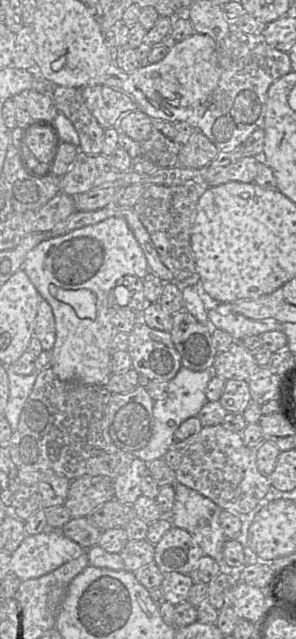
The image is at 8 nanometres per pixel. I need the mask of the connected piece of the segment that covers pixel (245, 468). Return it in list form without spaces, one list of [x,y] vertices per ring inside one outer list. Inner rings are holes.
[[[221,424],[203,427],[200,430],[200,432],[194,436],[192,443],[188,446],[187,451],[183,456],[180,466],[176,469],[176,483],[185,485],[199,492],[203,496],[211,499],[222,510],[233,512],[238,515],[245,515],[246,513],[250,512],[258,504],[258,502],[266,495],[266,493],[271,487],[269,478],[263,476],[258,470],[254,449],[250,449],[244,445],[239,432],[234,432],[229,429],[226,429]]]

